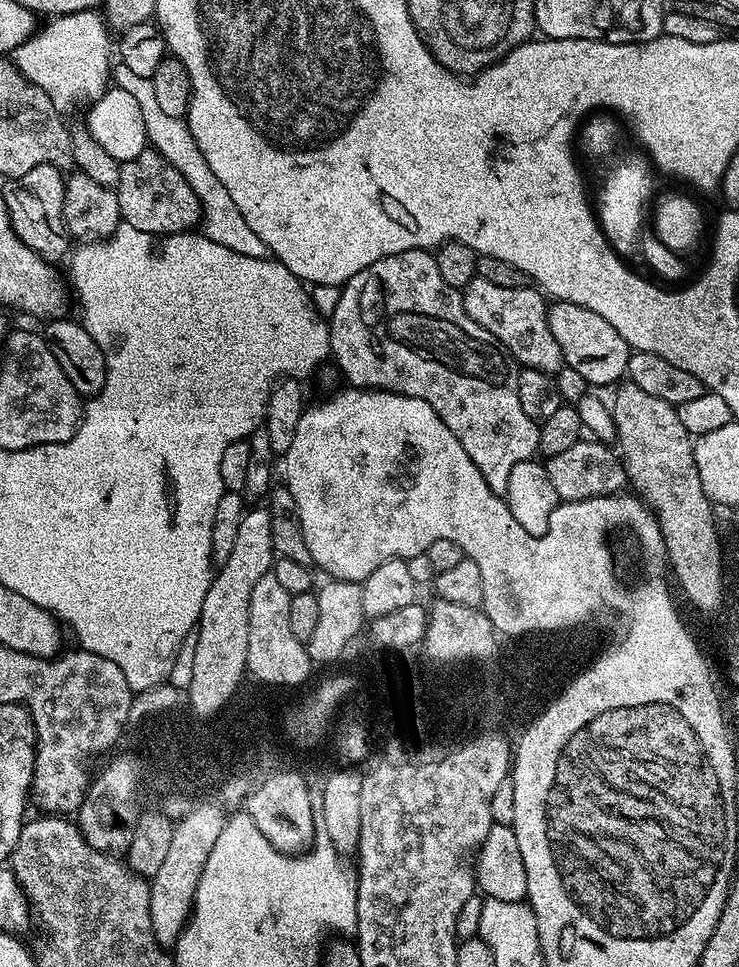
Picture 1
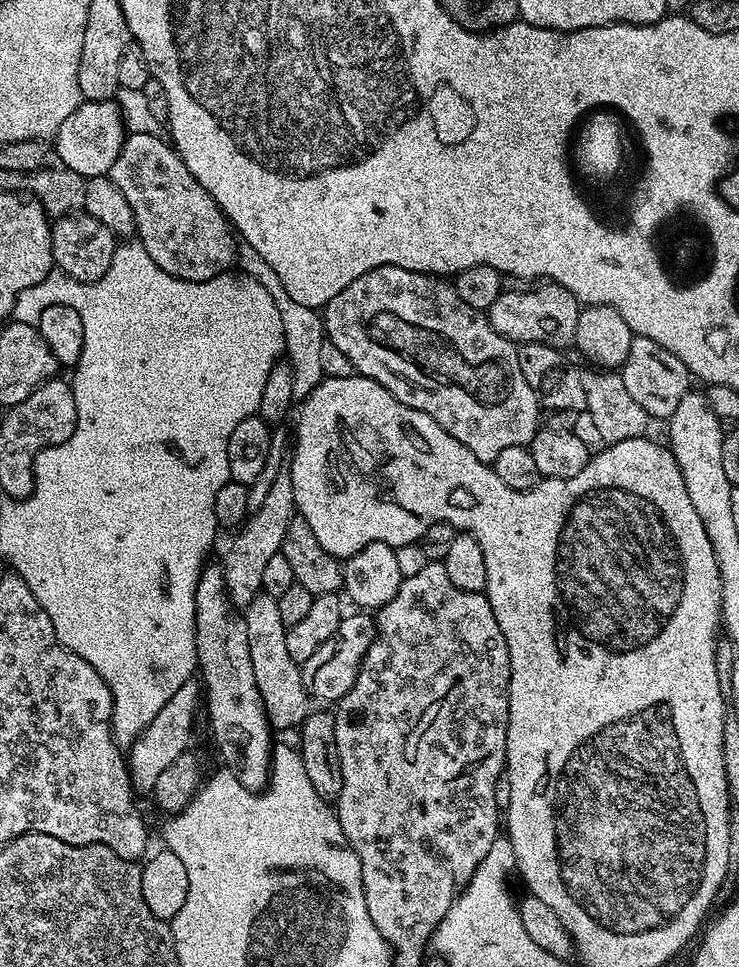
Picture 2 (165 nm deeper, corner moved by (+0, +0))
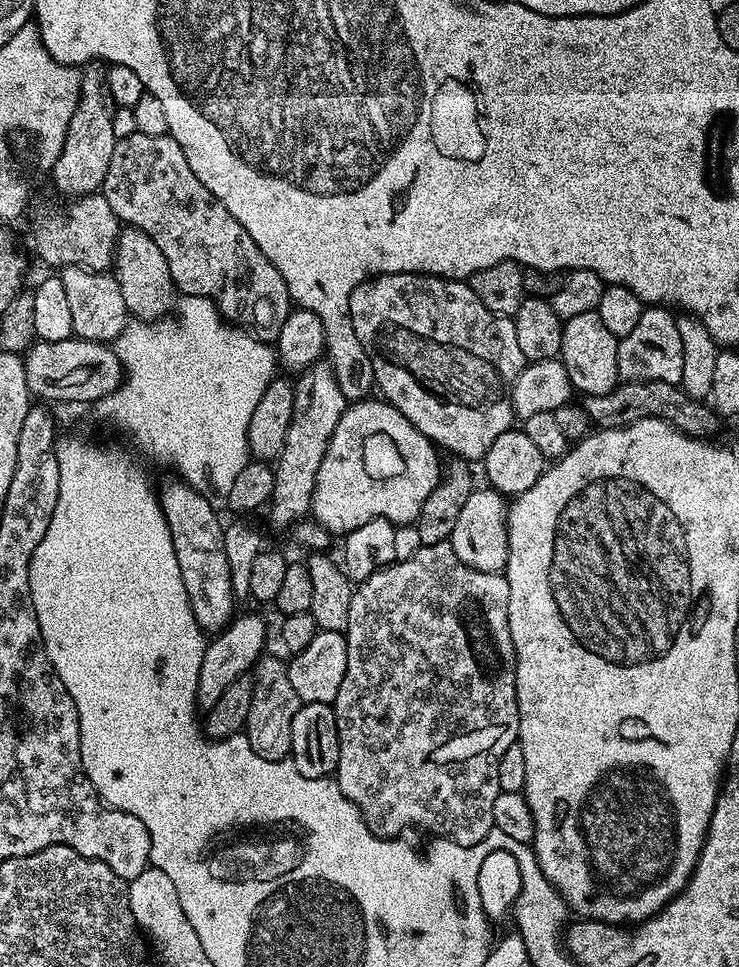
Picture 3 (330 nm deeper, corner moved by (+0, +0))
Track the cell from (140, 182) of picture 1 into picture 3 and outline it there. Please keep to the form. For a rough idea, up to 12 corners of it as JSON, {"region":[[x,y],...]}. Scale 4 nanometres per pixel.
{"region":[[172,136],[117,139],[102,191],[183,295],[280,329],[286,282]]}

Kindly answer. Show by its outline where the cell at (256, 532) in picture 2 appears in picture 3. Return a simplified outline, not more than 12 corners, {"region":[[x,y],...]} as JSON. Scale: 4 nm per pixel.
{"region":[[324,358],[295,377],[294,414],[266,508],[276,528],[312,511],[346,407]]}

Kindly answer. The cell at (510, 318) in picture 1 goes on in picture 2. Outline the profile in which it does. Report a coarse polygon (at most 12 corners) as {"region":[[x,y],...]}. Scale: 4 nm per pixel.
{"region":[[561,284],[500,293],[486,313],[507,340],[564,350],[581,303]]}

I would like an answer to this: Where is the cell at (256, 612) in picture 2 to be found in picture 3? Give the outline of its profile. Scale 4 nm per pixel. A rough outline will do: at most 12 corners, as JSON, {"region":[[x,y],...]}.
{"region":[[261,655],[246,735],[262,758],[286,760],[302,701],[287,663]]}

